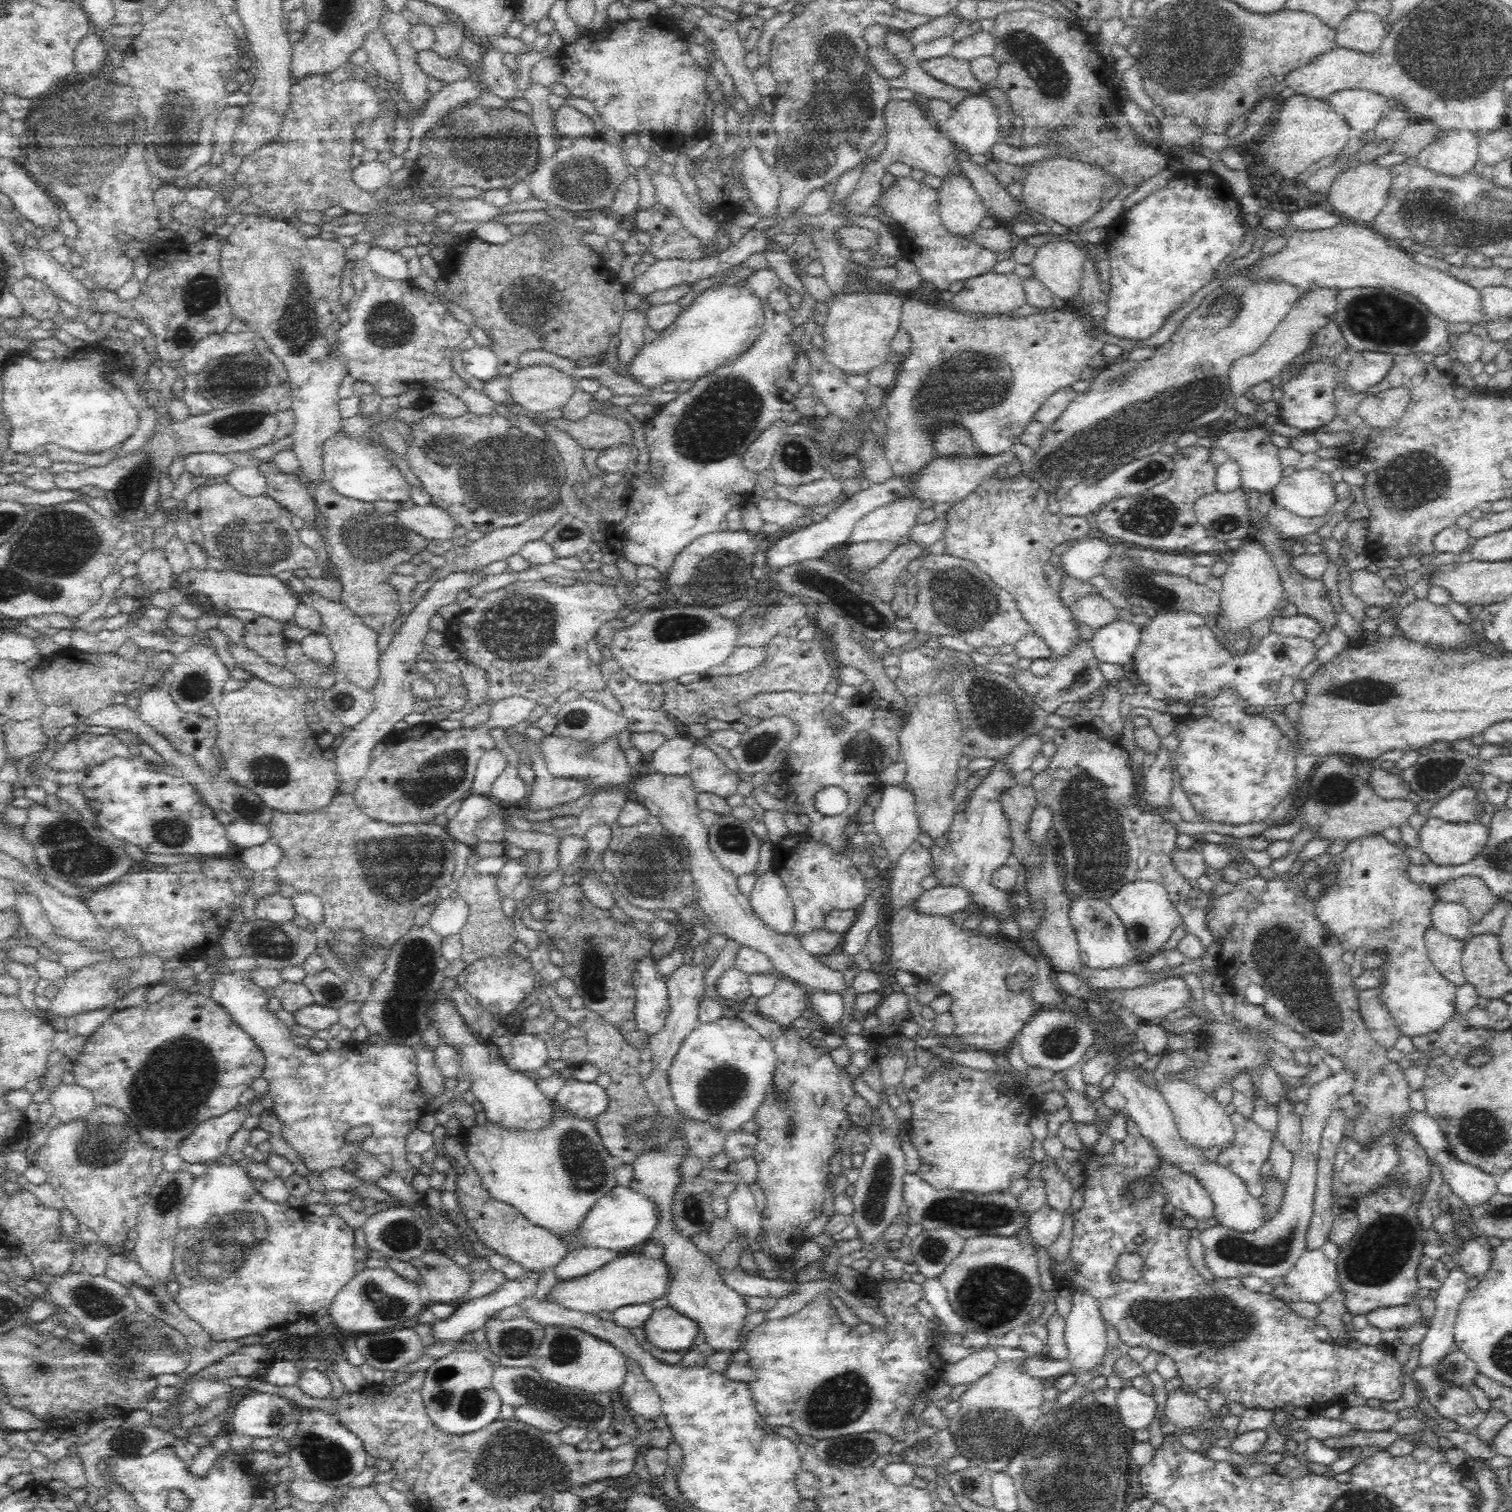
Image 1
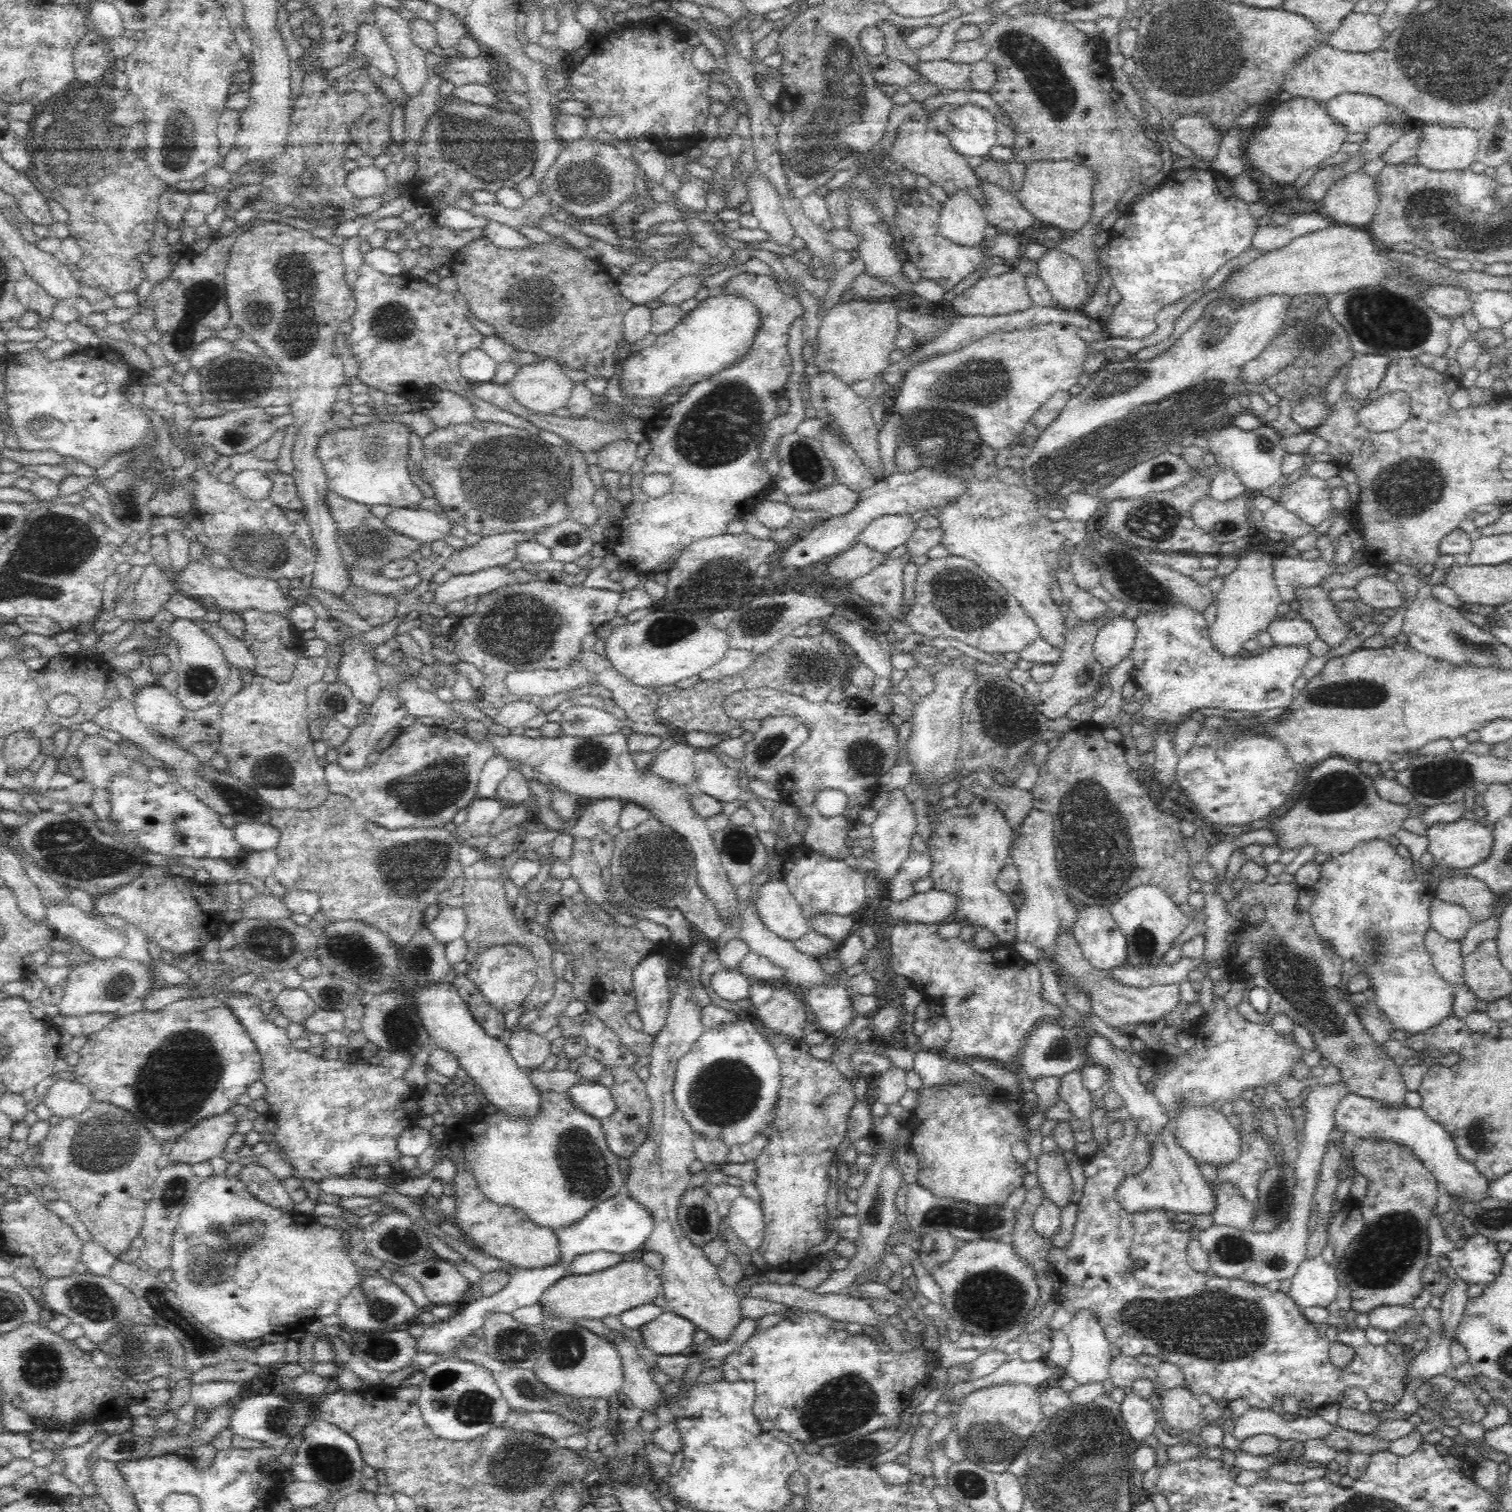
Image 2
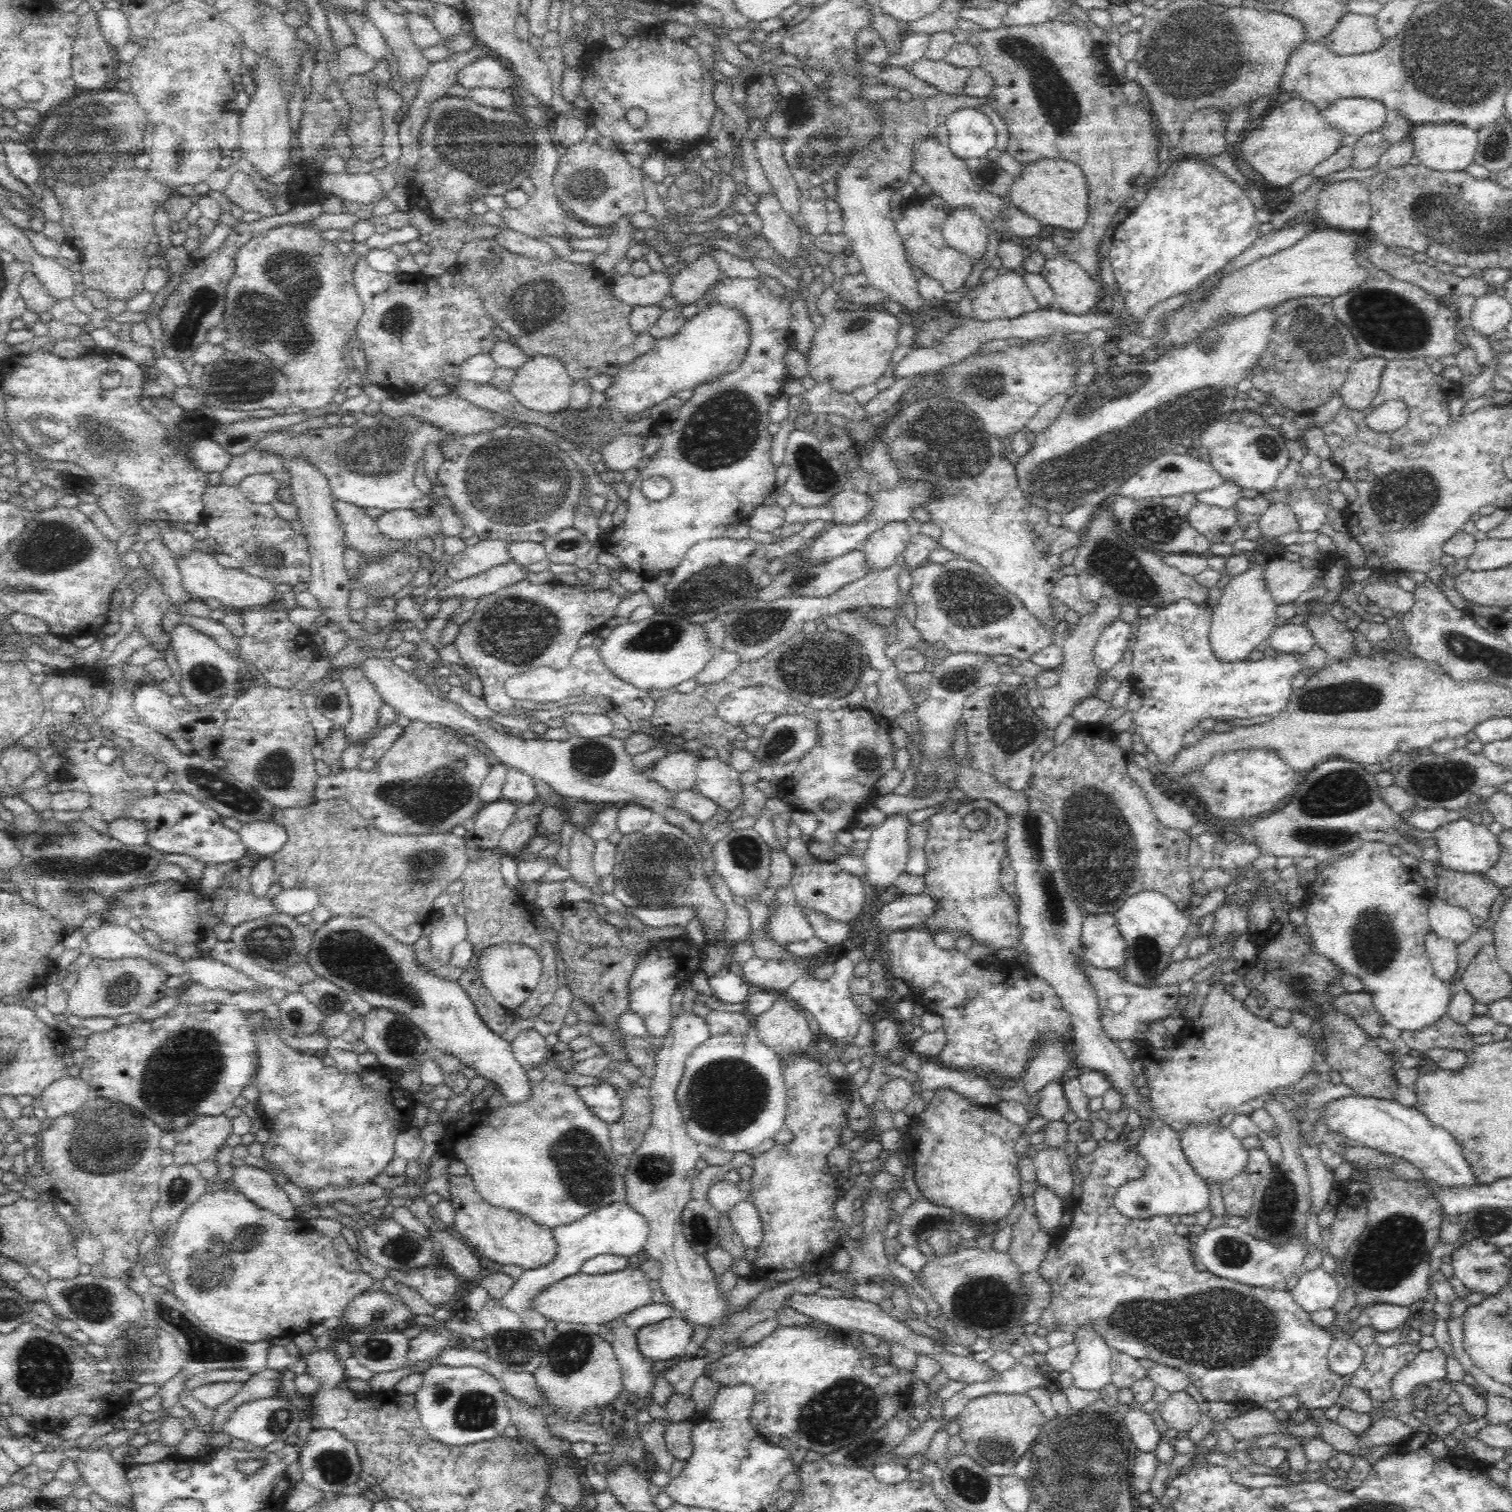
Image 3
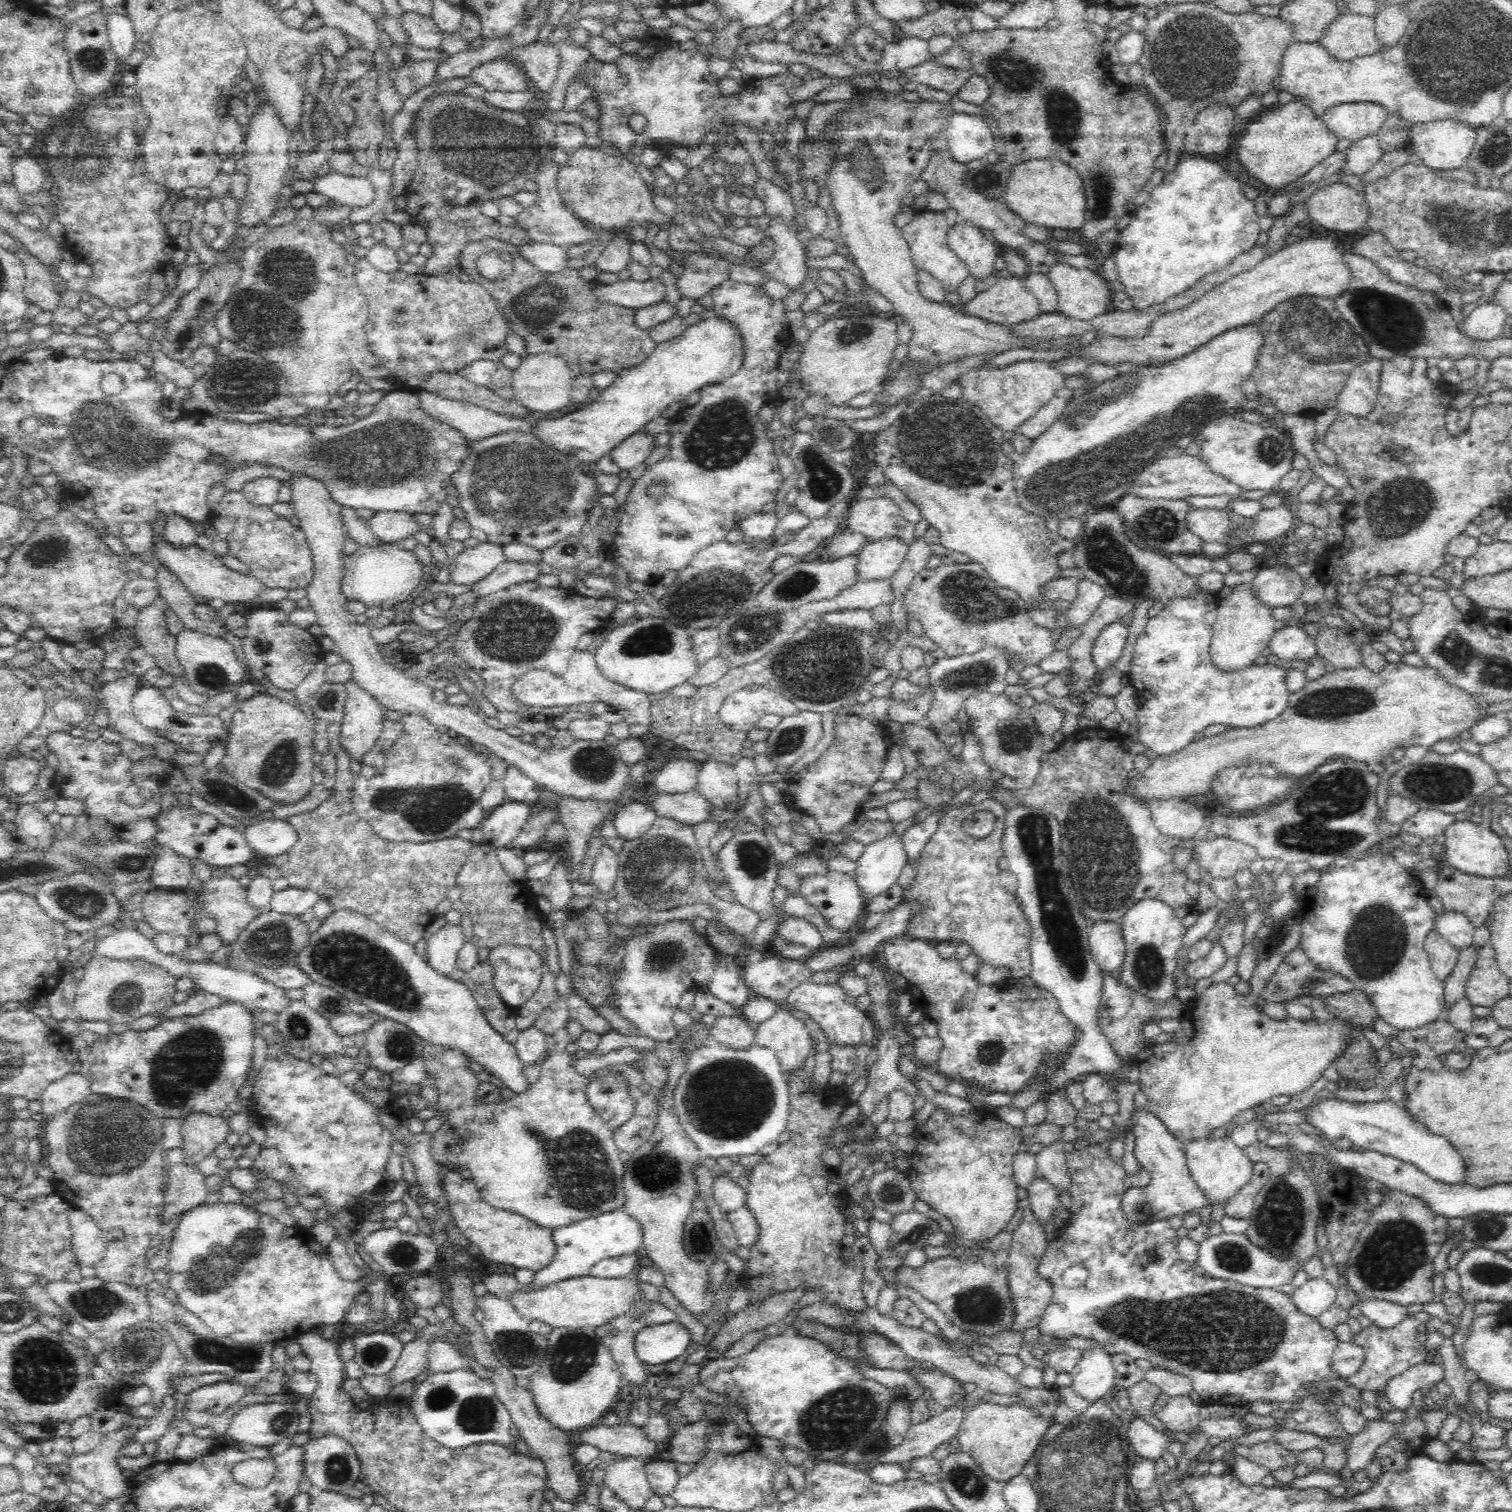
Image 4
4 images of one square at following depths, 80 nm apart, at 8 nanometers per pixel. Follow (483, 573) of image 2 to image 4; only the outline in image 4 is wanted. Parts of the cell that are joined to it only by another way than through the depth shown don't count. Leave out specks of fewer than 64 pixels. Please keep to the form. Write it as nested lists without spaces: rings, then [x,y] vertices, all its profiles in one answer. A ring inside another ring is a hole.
[[[507,560],[499,564],[489,575],[472,584],[472,586],[468,586],[468,588],[470,588],[472,594],[486,597],[500,590],[506,590],[510,586],[524,582],[536,582],[542,574],[541,564],[542,560],[538,560],[538,562],[512,562],[512,560]]]

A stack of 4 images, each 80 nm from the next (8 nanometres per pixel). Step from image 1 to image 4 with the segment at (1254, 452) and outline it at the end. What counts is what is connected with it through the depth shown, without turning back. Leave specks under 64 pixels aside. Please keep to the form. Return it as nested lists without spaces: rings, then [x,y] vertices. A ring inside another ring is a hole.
[[[1233,413],[1208,422],[1194,435],[1194,439],[1201,448],[1200,458],[1208,464],[1210,470],[1244,491],[1276,489],[1280,479],[1293,465],[1295,452],[1285,430],[1264,428]]]

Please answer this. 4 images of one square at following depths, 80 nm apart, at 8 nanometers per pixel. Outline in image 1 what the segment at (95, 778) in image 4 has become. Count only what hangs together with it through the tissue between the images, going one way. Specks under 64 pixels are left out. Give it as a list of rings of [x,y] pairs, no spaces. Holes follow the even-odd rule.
[[[85,733],[76,738],[78,754],[86,765],[101,763],[110,755],[127,755],[133,748],[122,744],[115,734],[100,734],[96,736],[92,733]]]

